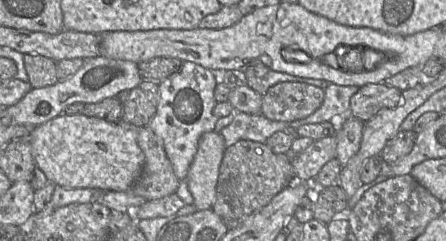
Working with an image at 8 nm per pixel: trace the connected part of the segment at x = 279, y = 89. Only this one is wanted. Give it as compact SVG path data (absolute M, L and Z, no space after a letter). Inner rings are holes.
M281 82L270 87L262 99L262 115L273 121L292 122L315 112L323 103L323 89L302 82Z

